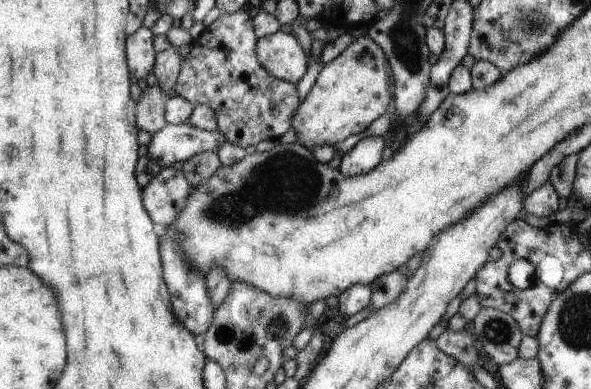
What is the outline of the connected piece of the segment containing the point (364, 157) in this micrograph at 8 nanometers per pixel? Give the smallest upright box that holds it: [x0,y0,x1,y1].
[338,136,382,176]

